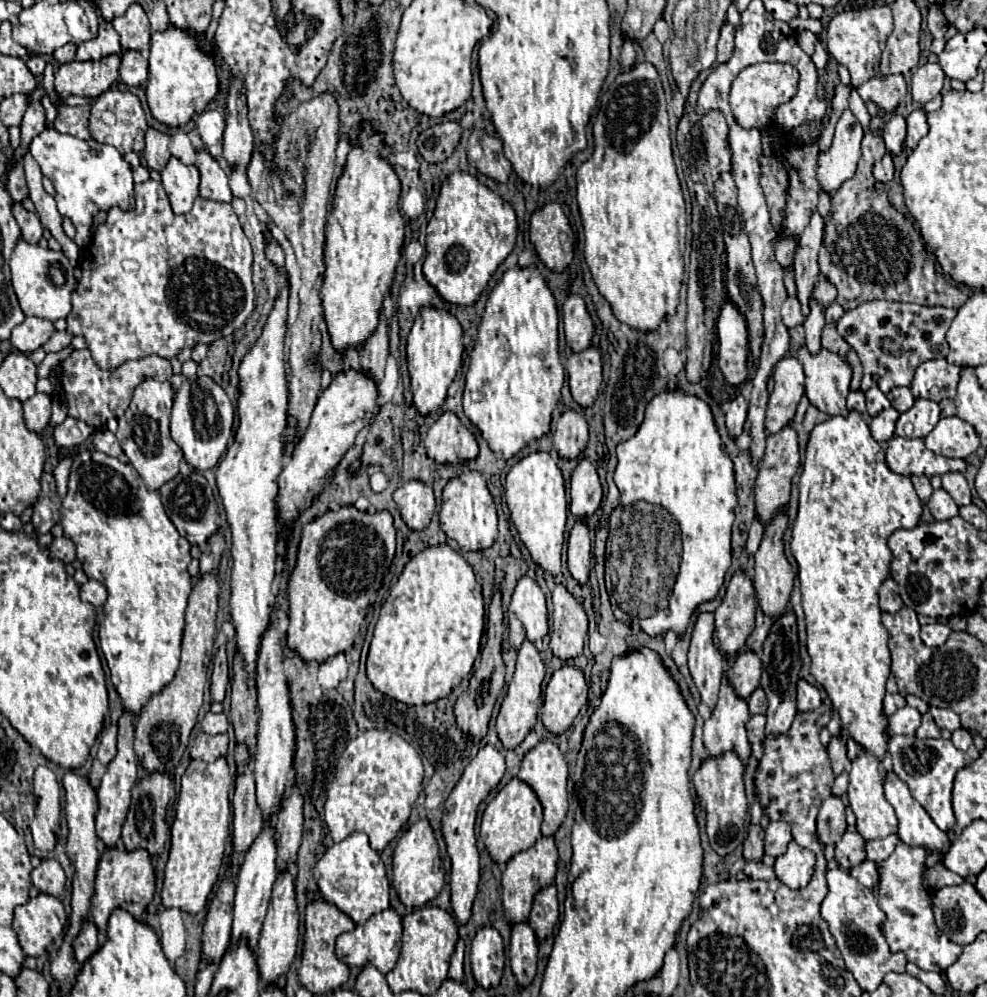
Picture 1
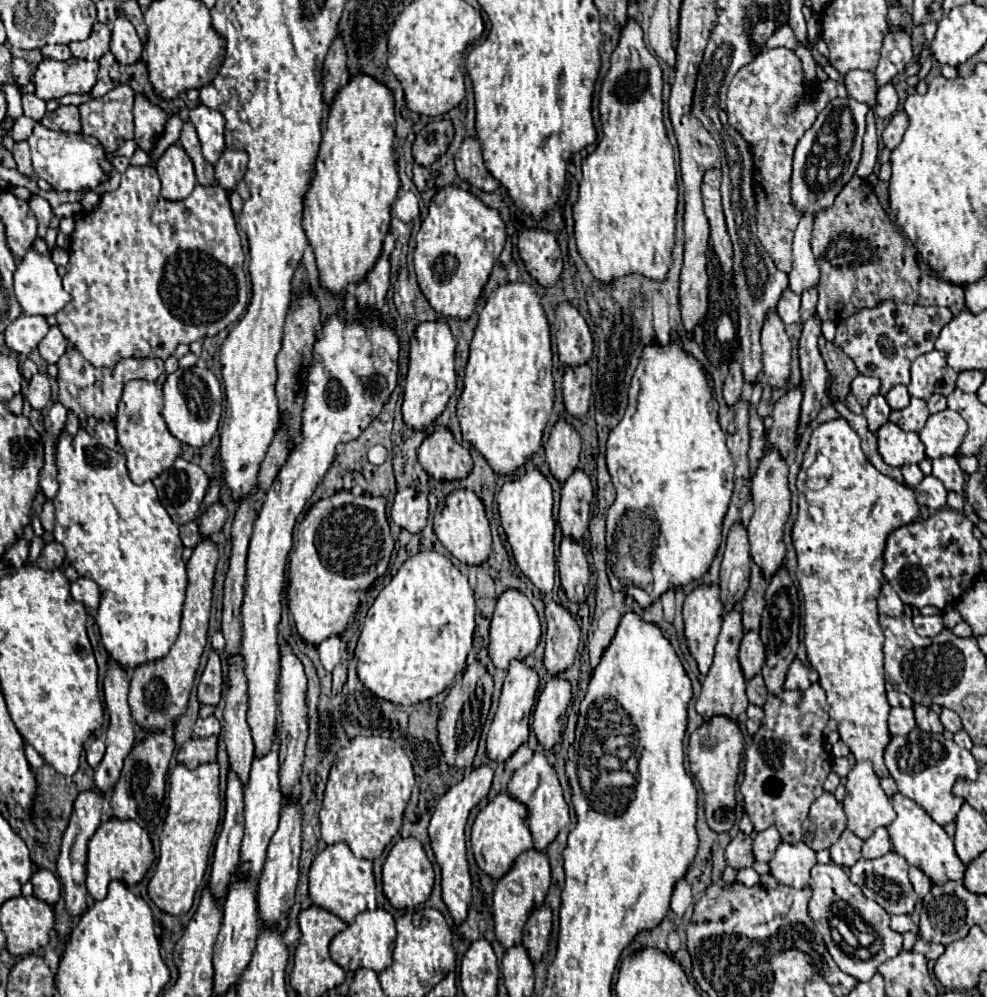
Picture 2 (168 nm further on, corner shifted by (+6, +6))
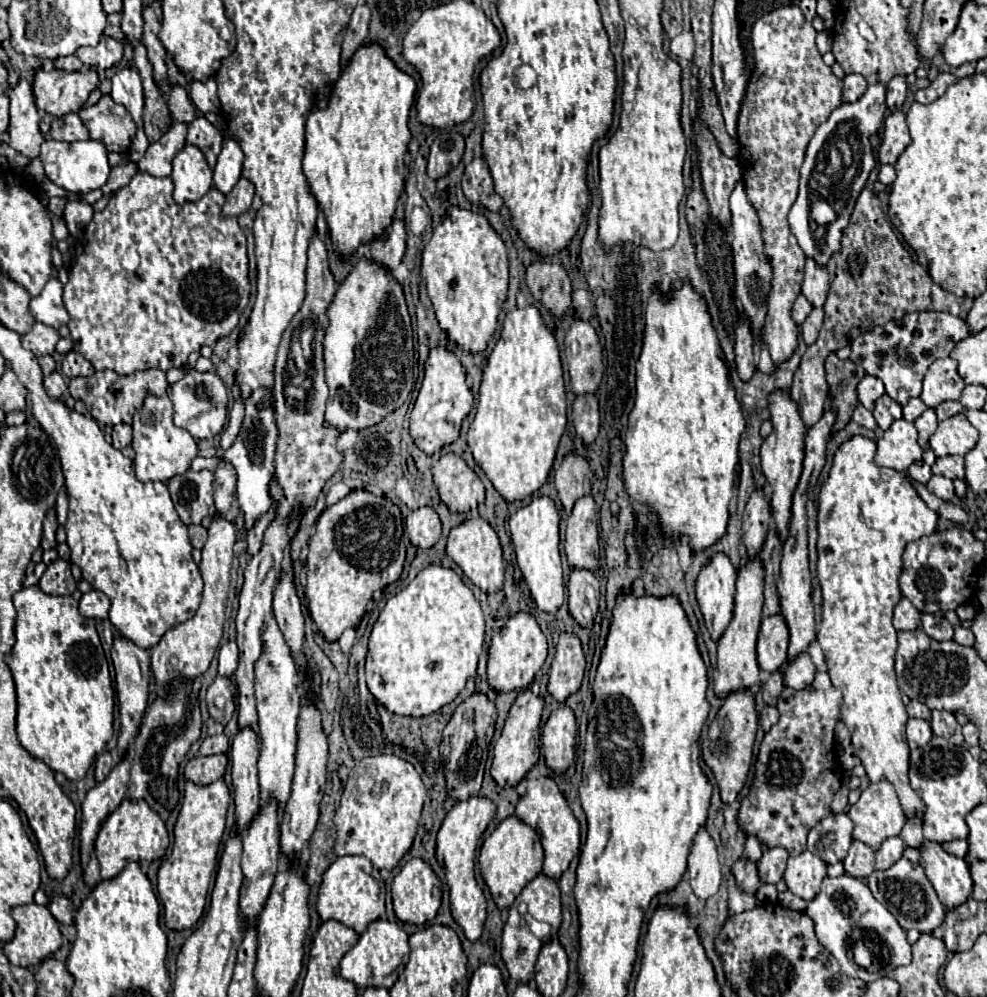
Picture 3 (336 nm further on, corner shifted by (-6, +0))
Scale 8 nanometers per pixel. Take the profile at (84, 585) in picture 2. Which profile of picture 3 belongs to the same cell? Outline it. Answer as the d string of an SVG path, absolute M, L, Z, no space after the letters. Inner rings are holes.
M90 589L88 593L82 595L82 599L80 599L80 613L84 617L108 619L108 611L110 611L110 599L102 591Z

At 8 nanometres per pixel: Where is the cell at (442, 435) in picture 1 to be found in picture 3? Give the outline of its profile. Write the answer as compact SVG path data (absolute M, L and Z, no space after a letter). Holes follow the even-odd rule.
M456 453L438 457L438 461L432 465L432 475L440 499L450 511L462 513L484 503L484 485L480 477Z

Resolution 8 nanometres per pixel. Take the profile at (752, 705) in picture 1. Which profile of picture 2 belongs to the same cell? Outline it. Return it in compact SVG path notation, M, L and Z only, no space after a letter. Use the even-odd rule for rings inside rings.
M756 675L756 677L752 677L752 679L748 681L748 689L746 689L746 693L748 693L750 703L754 703L754 705L758 705L758 707L764 705L766 695L768 695L768 689L766 689L766 685L764 685L762 675Z

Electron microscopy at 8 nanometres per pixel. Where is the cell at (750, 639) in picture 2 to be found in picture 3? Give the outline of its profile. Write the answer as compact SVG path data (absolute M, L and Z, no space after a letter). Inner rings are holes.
M774 615L772 619L762 619L762 627L758 633L758 665L762 671L772 673L778 671L786 663L788 649L788 627L784 627L784 619Z

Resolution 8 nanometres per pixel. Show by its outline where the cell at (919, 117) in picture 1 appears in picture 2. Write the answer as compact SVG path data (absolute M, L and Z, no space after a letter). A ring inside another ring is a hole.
M896 111L896 113L892 115L892 119L888 121L886 129L882 131L882 143L884 143L884 147L894 149L896 145L900 145L906 127L908 127L908 117L906 117L906 113L904 113L904 111Z

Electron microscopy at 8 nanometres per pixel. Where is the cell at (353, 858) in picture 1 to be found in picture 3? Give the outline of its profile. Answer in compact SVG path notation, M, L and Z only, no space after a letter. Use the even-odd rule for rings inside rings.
M338 857L322 875L322 885L316 897L316 909L324 921L334 919L352 927L356 933L364 933L368 923L386 917L384 909L384 883L380 873L372 867L372 863L362 857Z

